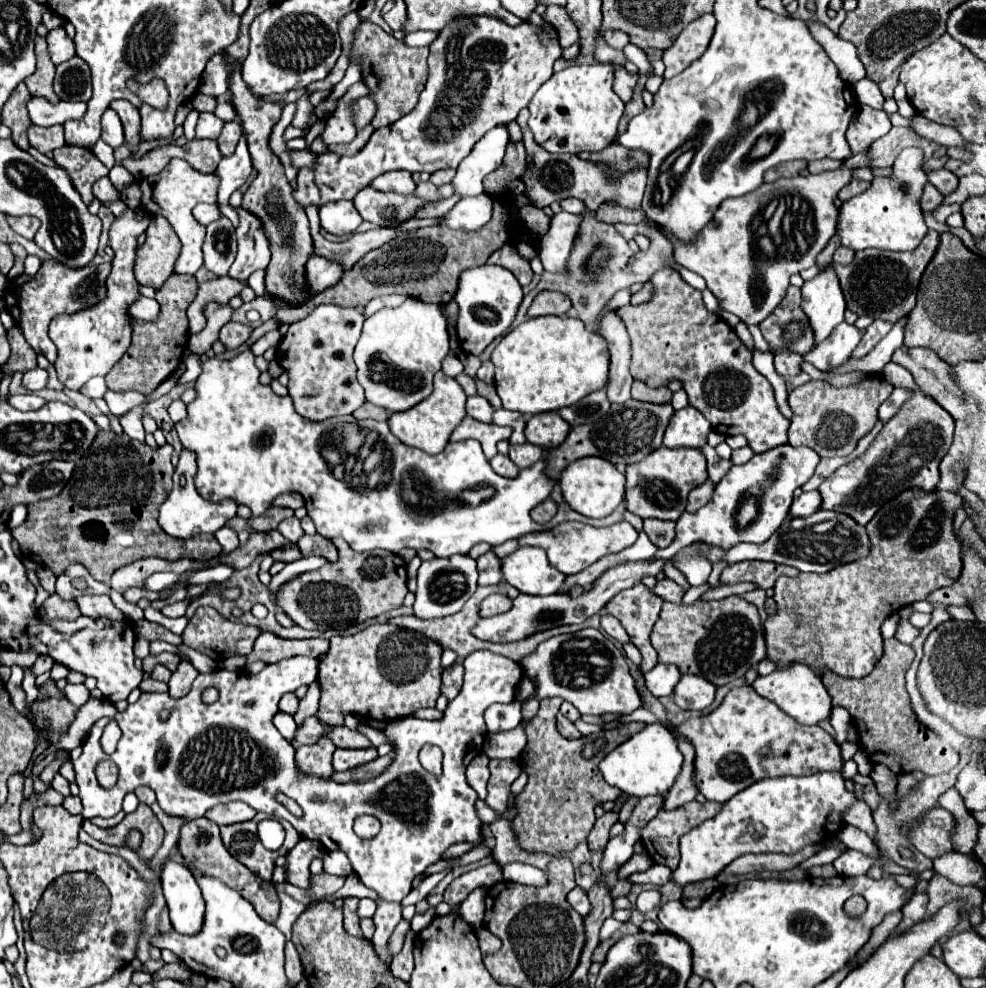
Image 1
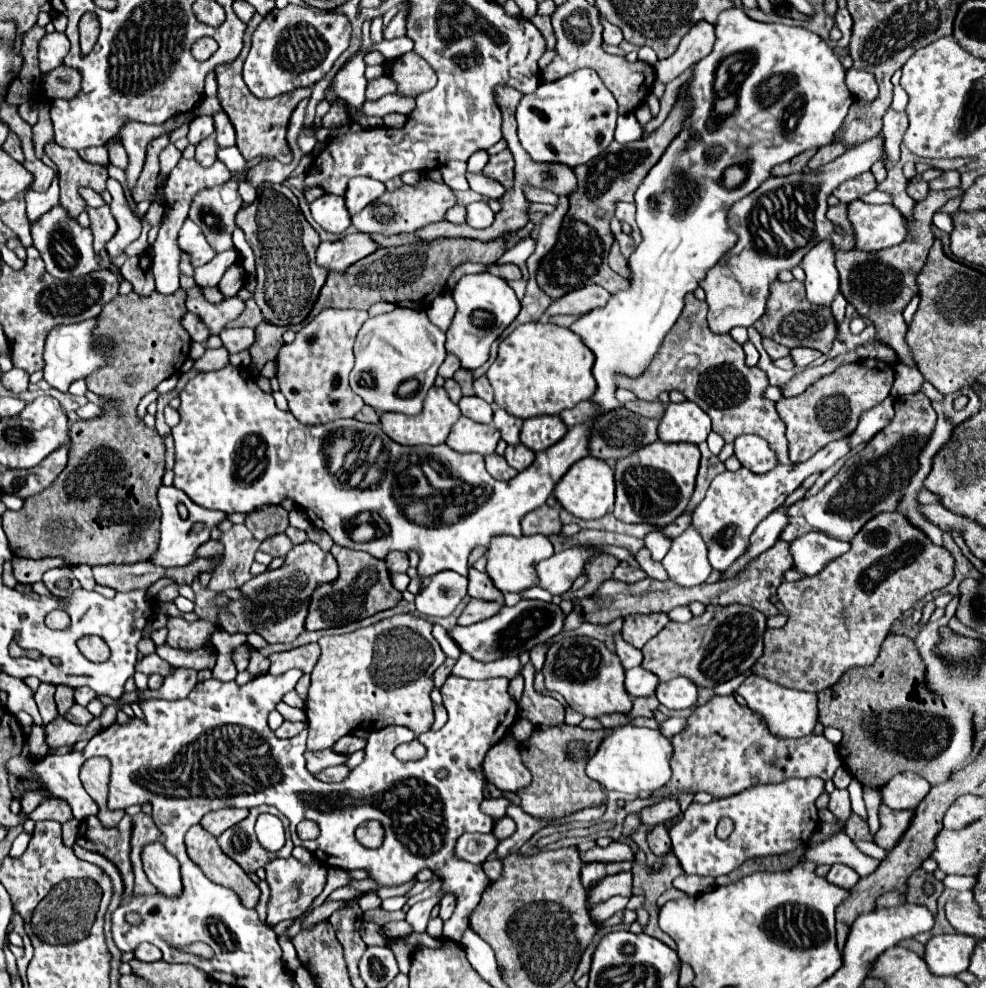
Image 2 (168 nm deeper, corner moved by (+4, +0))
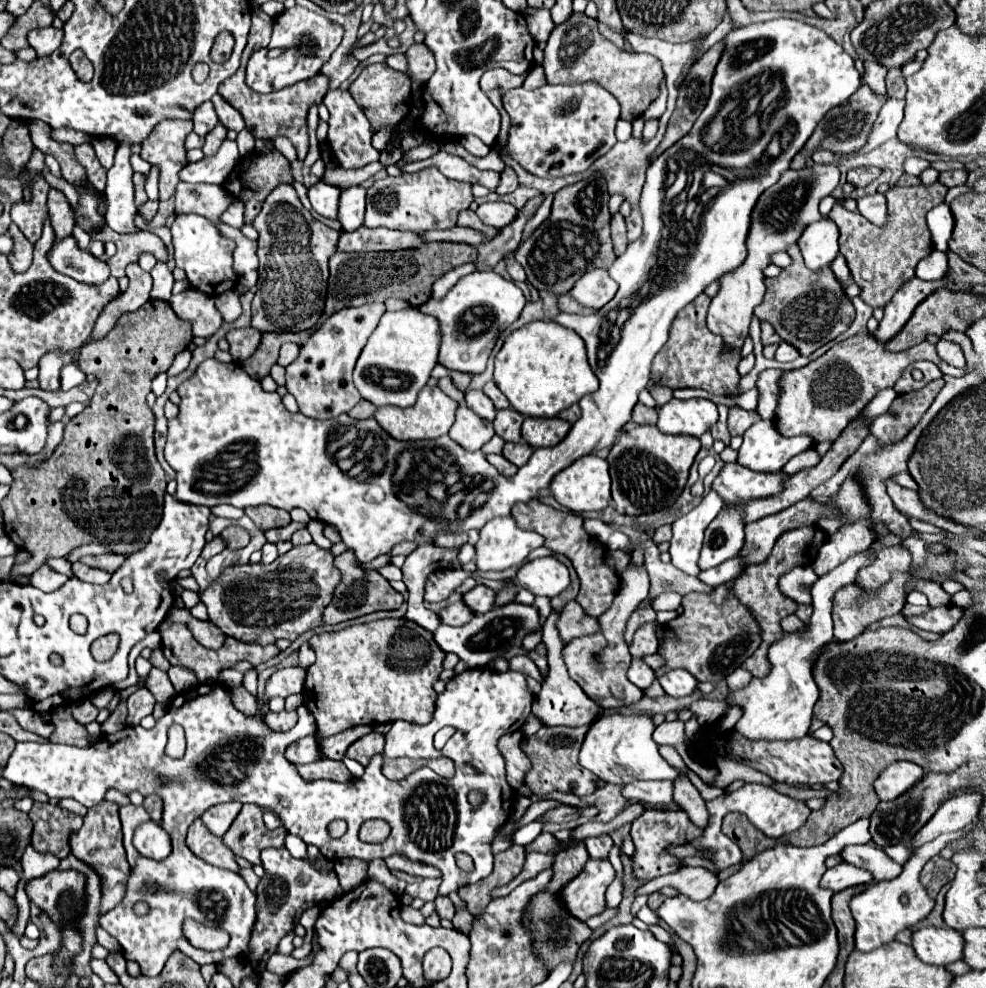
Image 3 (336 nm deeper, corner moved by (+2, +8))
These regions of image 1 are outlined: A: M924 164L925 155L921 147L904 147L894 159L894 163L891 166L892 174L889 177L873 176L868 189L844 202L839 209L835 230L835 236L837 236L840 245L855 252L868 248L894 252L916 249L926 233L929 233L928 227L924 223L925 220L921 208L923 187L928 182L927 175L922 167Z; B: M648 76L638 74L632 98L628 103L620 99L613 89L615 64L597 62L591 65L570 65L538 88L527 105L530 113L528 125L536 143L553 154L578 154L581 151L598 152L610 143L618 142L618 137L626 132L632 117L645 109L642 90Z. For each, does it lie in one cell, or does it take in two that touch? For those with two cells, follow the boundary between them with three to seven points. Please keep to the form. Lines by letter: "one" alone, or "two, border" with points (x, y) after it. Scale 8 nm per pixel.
A: one
B: two, border (625, 104), (615, 136), (612, 139), (613, 141)

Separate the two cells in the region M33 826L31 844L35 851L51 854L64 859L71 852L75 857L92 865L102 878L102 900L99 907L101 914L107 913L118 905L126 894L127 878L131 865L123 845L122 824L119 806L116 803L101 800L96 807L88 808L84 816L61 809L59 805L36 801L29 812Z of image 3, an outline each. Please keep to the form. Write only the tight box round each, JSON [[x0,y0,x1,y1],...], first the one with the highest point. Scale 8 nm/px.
[[70,799,131,913],[29,801,83,859]]

